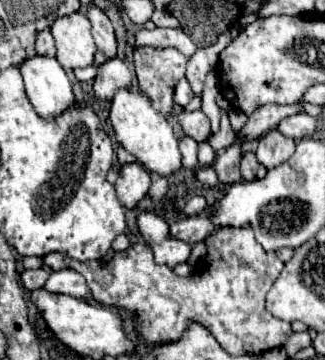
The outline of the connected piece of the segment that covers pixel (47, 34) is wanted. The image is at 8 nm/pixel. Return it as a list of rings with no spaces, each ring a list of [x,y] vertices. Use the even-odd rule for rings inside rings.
[[[43,29],[39,35],[37,35],[37,43],[35,43],[35,49],[37,53],[41,55],[55,55],[55,45],[53,45],[53,35],[51,35],[51,29]]]

